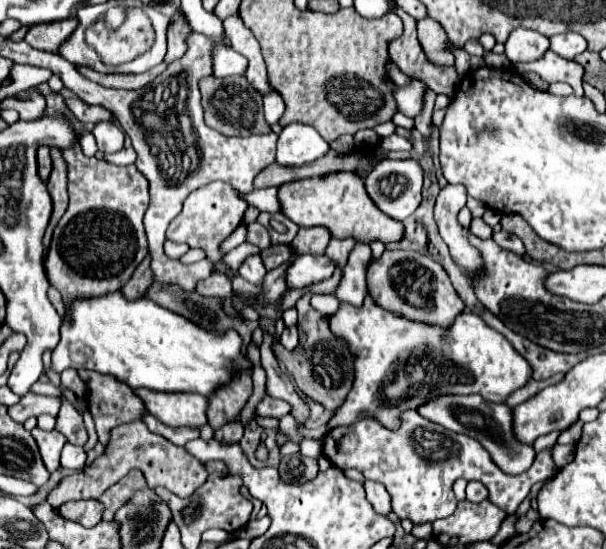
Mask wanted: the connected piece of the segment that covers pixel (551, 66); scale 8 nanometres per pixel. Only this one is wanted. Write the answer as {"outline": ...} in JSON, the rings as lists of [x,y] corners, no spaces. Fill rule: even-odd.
{"outline":[[[547,50],[541,60],[531,63],[515,63],[513,69],[516,72],[527,72],[527,70],[537,72],[549,84],[567,82],[573,86],[575,96],[581,97],[584,94],[584,90],[581,88],[583,66],[573,60],[565,60],[561,56],[555,56],[551,50]]]}

